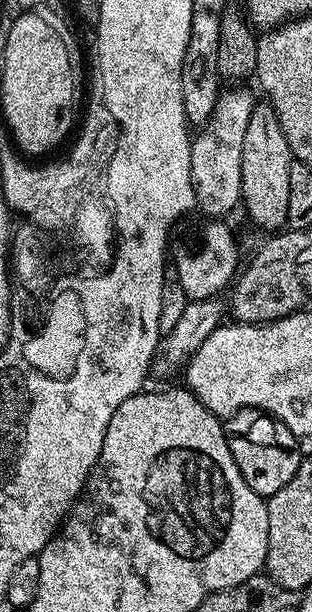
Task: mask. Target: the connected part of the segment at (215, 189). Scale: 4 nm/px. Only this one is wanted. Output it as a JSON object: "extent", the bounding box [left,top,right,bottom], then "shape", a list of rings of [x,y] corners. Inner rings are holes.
{"extent":[190,86,256,218],"shape":[[[234,86],[219,95],[209,122],[193,137],[190,145],[190,173],[193,176],[195,203],[210,218],[222,218],[242,199],[243,146],[256,97],[246,86]]]}

